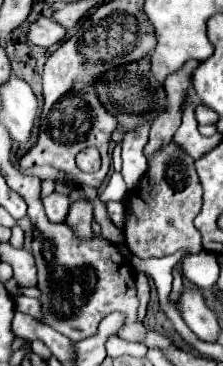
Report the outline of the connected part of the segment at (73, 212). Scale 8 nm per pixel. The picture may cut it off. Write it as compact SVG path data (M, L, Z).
M74 202L64 220L64 224L70 226L74 236L80 240L88 240L92 236L90 222L92 222L92 204L88 202Z

